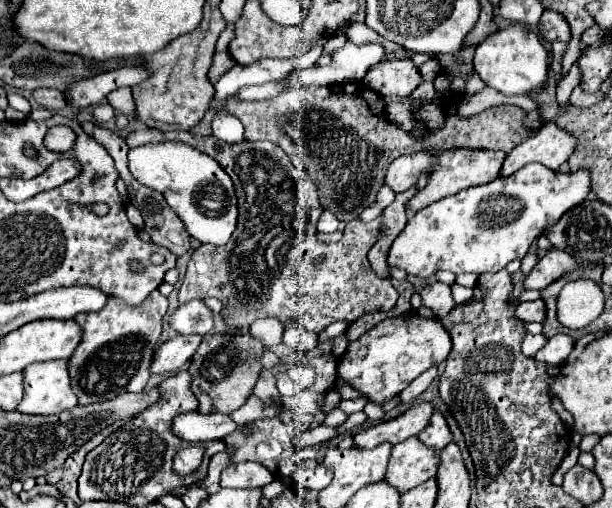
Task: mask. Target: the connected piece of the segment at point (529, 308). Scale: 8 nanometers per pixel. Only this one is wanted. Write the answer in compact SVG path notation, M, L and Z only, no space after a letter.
M539 298L535 302L521 302L517 306L515 316L521 318L521 320L525 320L525 322L543 322L545 320L545 312L547 312L545 302Z

